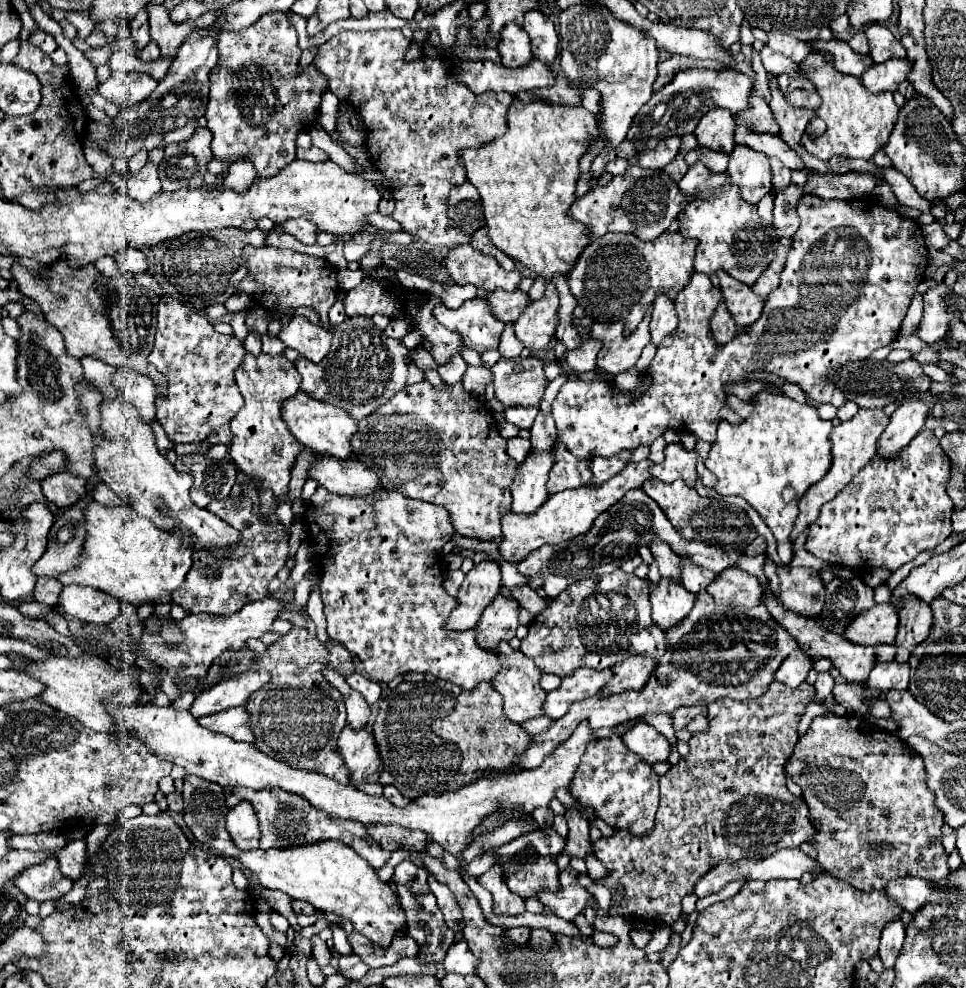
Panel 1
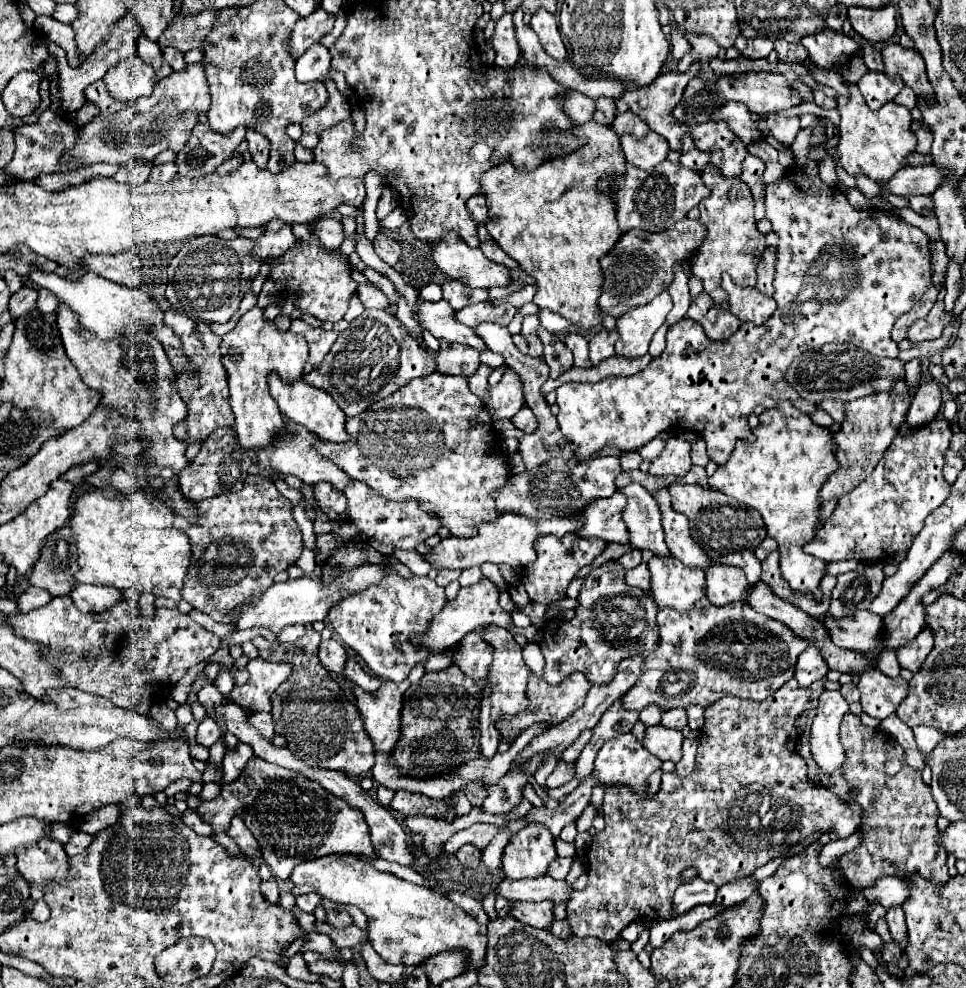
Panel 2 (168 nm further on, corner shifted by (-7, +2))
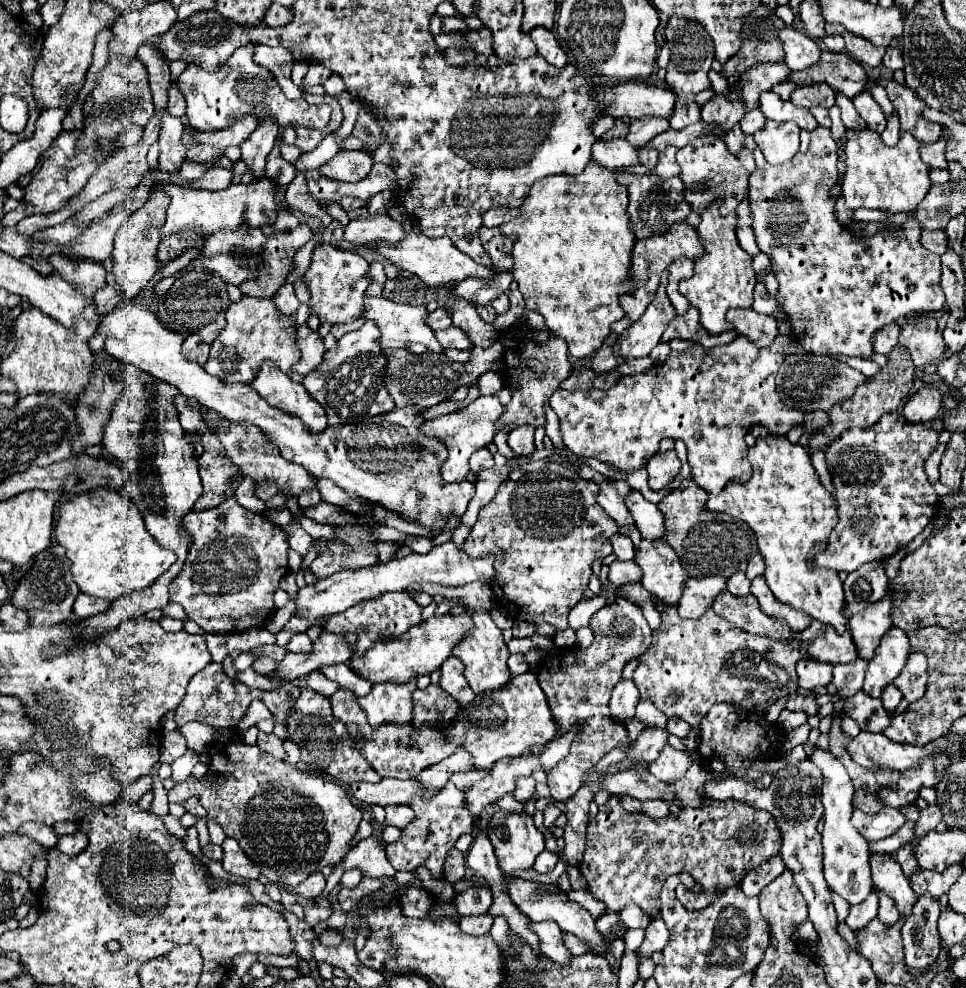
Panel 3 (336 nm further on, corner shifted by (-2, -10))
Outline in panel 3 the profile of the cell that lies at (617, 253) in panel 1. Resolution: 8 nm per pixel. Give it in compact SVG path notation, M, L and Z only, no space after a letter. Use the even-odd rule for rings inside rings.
M680 221L676 225L670 225L670 229L664 235L656 235L636 242L632 251L632 265L630 268L630 276L635 290L632 292L632 297L620 297L620 303L626 311L626 315L632 321L638 321L644 313L644 309L650 305L652 297L656 295L656 289L660 285L661 274L676 257L696 257L698 253L702 253L702 245L698 239L696 229L688 223L688 221Z

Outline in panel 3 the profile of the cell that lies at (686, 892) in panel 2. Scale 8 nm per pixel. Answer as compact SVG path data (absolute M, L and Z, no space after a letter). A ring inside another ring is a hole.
M660 917L652 919L652 923L646 929L646 937L642 941L642 945L638 947L638 957L652 957L652 953L662 951L668 943L668 929L664 925L664 921Z

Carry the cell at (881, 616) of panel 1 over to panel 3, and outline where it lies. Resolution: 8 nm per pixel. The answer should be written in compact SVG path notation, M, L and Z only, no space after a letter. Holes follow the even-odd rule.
M812 621L808 629L800 633L800 641L806 653L824 663L852 663L856 661L856 645L852 641L850 631L838 635L832 625L824 625L822 621Z

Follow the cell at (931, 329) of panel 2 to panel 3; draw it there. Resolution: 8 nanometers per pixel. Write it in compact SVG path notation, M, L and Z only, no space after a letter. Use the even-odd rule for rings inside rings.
M932 317L906 321L900 331L900 343L908 347L916 367L926 367L944 357L946 345L938 331L938 321Z

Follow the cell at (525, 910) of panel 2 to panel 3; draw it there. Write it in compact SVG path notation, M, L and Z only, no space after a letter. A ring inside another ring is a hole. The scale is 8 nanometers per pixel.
M540 921L540 923L530 923L532 931L540 937L540 949L546 957L560 965L570 965L572 955L568 947L564 945L564 937L560 927L554 921Z

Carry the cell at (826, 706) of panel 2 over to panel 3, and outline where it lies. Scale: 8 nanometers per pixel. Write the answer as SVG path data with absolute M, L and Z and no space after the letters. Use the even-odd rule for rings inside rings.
M816 749L810 757L812 763L816 763L824 773L824 785L822 785L822 805L824 805L824 831L822 831L822 843L824 843L824 877L828 883L828 889L836 895L844 897L850 905L856 905L868 897L872 891L872 877L870 877L870 843L856 831L856 827L850 823L852 817L852 795L854 787L852 781L844 769L844 765L832 757L826 751Z

